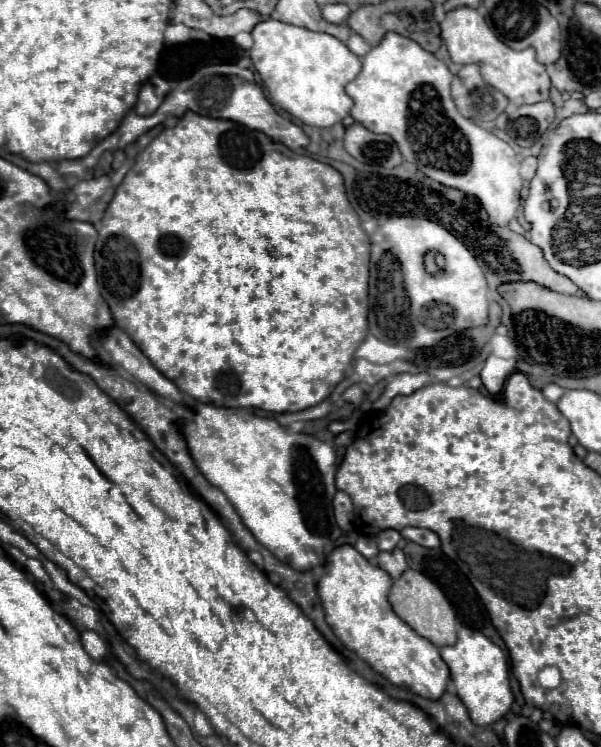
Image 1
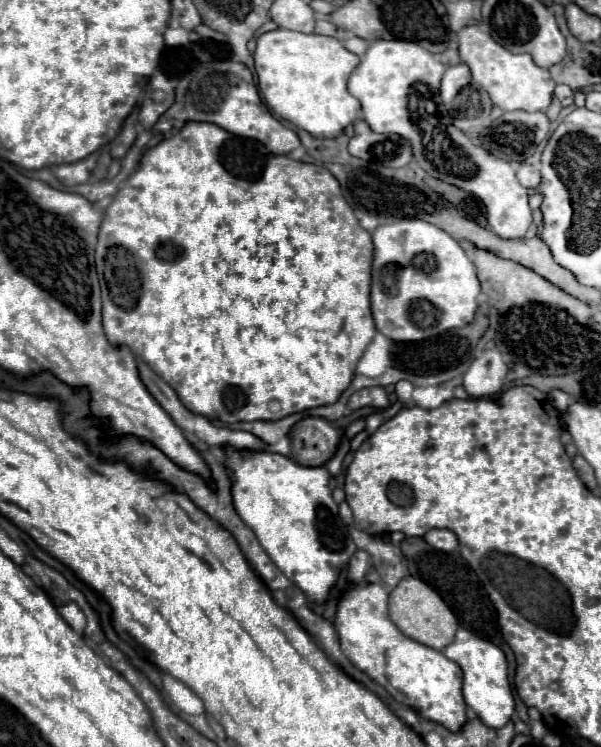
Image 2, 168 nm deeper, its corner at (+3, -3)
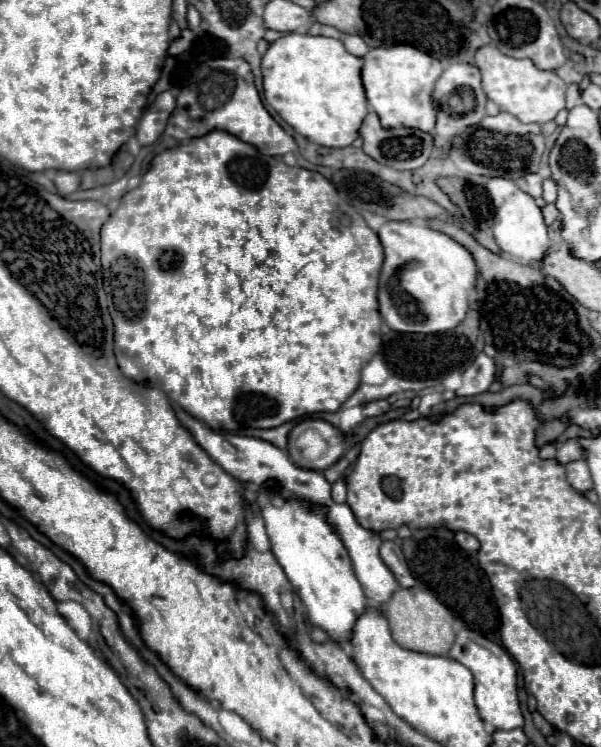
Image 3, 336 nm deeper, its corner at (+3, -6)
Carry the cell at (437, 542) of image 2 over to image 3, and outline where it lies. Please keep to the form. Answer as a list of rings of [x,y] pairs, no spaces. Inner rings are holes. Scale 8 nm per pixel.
[[[457,532],[457,534],[455,534],[455,542],[457,542],[463,550],[467,550],[467,552],[477,552],[477,550],[479,550],[479,540],[477,540],[475,536],[467,534],[467,532]]]

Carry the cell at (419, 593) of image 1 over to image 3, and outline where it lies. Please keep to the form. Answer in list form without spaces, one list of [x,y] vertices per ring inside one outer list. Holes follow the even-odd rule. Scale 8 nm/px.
[[[399,588],[389,604],[385,604],[385,616],[391,628],[391,636],[393,640],[405,648],[405,650],[413,650],[413,652],[421,652],[421,654],[433,654],[433,656],[445,656],[453,644],[455,632],[453,632],[453,616],[449,614],[449,610],[427,590],[421,588]]]

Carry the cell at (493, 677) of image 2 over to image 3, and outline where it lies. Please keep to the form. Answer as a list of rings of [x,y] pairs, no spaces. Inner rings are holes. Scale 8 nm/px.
[[[463,628],[463,630],[459,630],[459,634],[449,650],[449,658],[461,662],[463,666],[467,666],[473,672],[475,704],[479,708],[483,722],[495,726],[497,730],[513,730],[513,728],[523,726],[523,714],[521,714],[519,698],[517,698],[517,666],[505,648],[501,648],[493,640],[477,634],[475,630]]]

